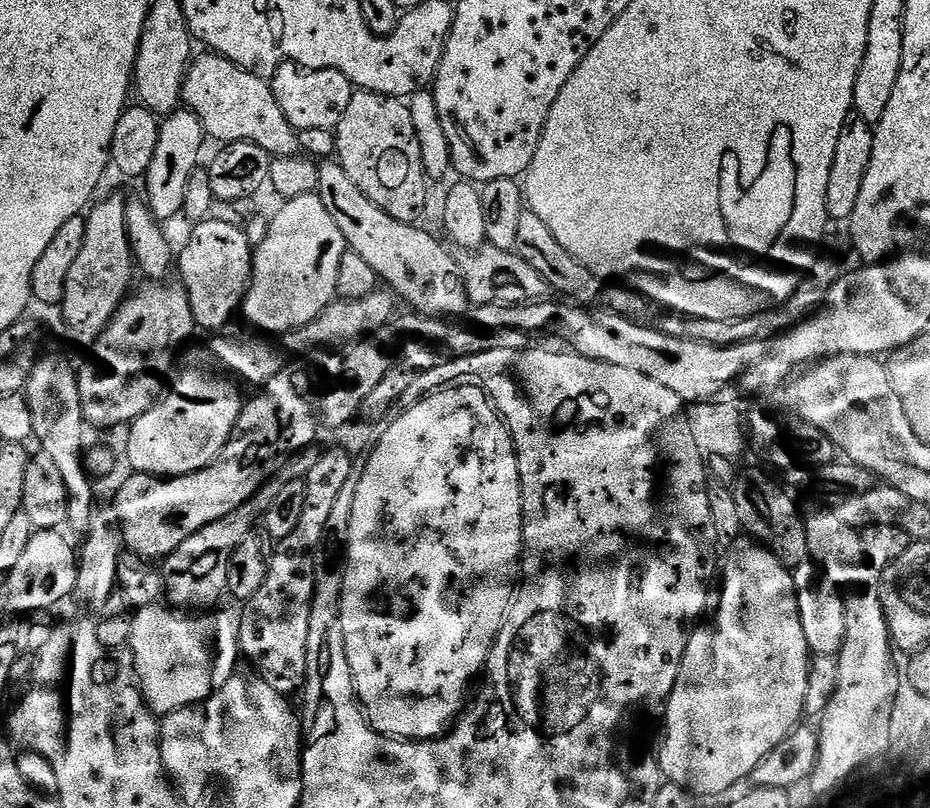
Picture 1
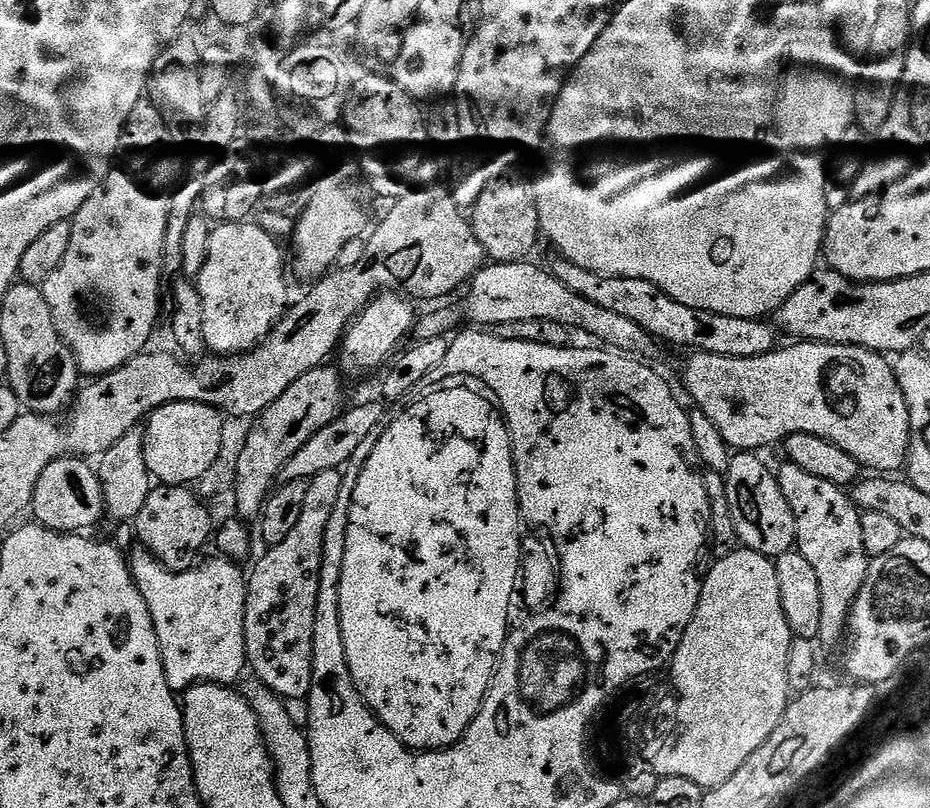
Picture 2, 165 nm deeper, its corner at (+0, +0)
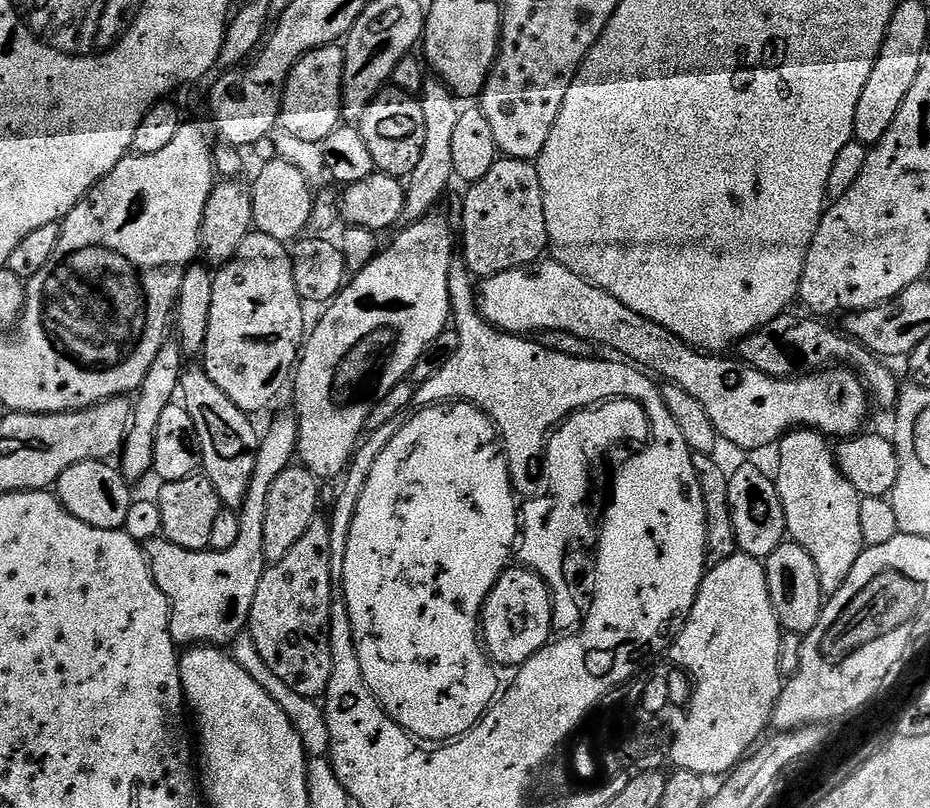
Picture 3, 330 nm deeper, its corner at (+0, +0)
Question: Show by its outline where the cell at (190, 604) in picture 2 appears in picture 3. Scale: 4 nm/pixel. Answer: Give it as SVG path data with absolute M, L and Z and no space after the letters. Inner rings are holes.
M288 414L288 416L280 416L268 428L268 433L263 433L260 441L260 449L258 450L258 458L254 466L254 478L250 480L250 490L244 499L244 505L238 509L240 514L240 529L238 530L238 539L235 540L234 546L230 546L230 550L225 552L214 552L205 550L203 552L187 552L178 546L174 546L168 540L163 538L153 538L151 540L143 541L142 547L144 549L144 556L148 559L148 565L152 571L154 582L162 590L162 594L166 594L168 599L168 610L172 613L170 618L170 634L172 641L178 646L228 646L233 643L238 636L247 629L248 615L250 614L250 606L254 606L254 594L258 594L258 582L262 582L262 574L266 567L264 559L264 547L262 546L262 526L266 526L266 498L270 498L270 486L274 486L274 478L278 478L278 474L282 474L282 470L293 467L294 457L298 452L298 445L300 443L300 426L296 421L295 415Z

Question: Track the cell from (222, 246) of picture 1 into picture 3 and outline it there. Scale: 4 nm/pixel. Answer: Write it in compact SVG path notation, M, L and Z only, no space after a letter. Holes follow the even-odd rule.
M252 231L242 246L238 246L235 258L215 273L214 302L210 302L210 330L206 334L206 346L202 353L204 372L220 387L222 394L234 402L234 406L246 413L257 414L263 408L270 407L287 384L289 387L306 339L304 309L306 304L295 289L292 253L285 241Z

